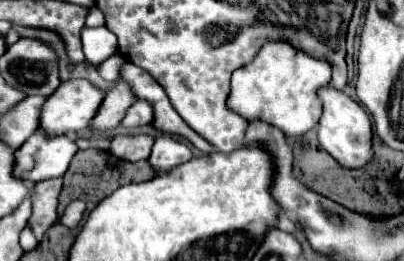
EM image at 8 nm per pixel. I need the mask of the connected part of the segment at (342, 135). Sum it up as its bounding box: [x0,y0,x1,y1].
[319,87,373,169]

